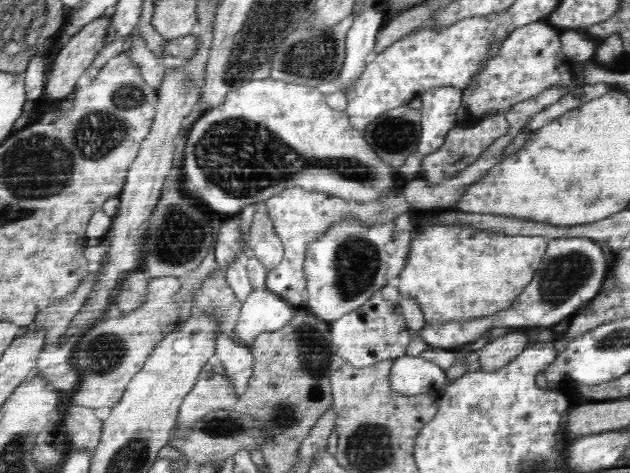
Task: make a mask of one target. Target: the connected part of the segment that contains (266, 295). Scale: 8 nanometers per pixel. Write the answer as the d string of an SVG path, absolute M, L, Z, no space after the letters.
M267 288L254 289L243 304L233 335L250 347L260 333L284 327L302 311L306 311L305 308L288 304Z

